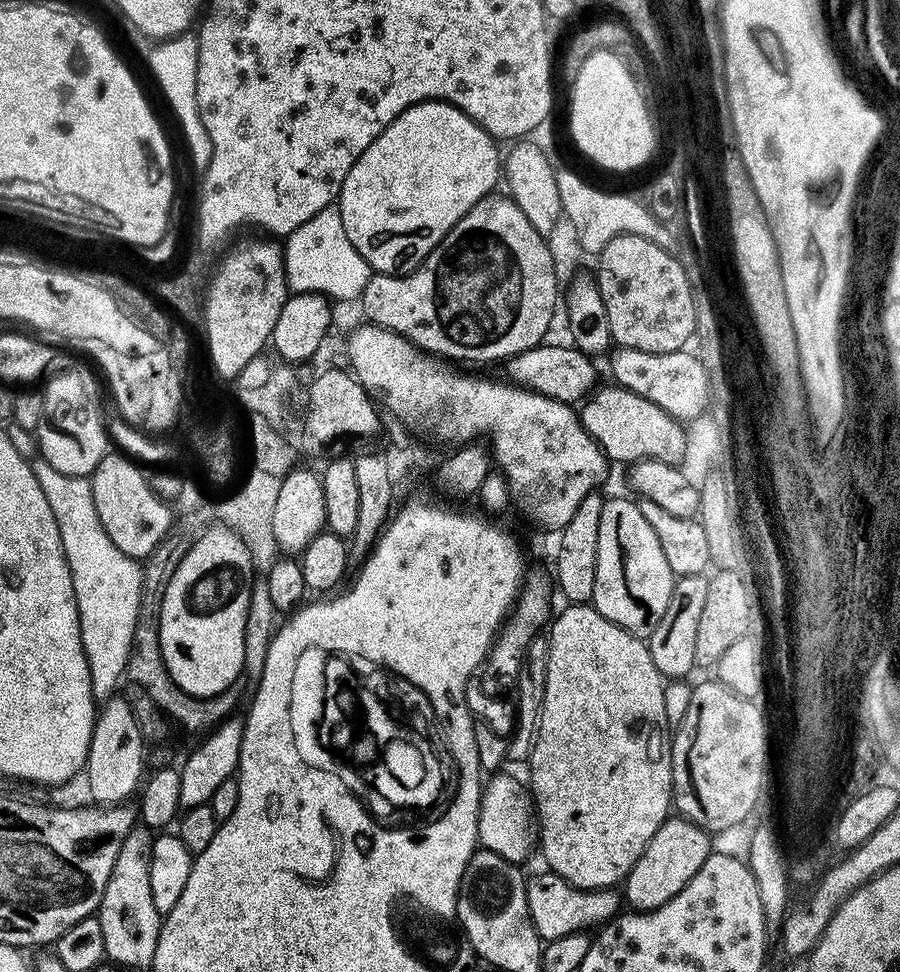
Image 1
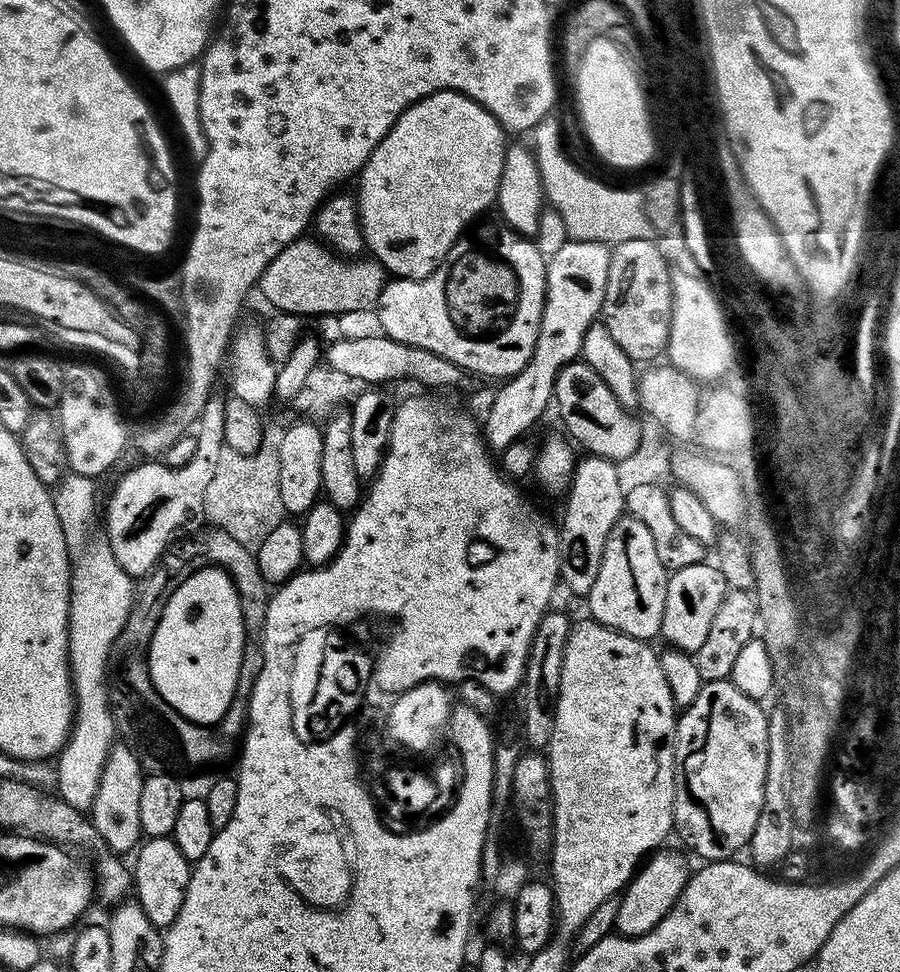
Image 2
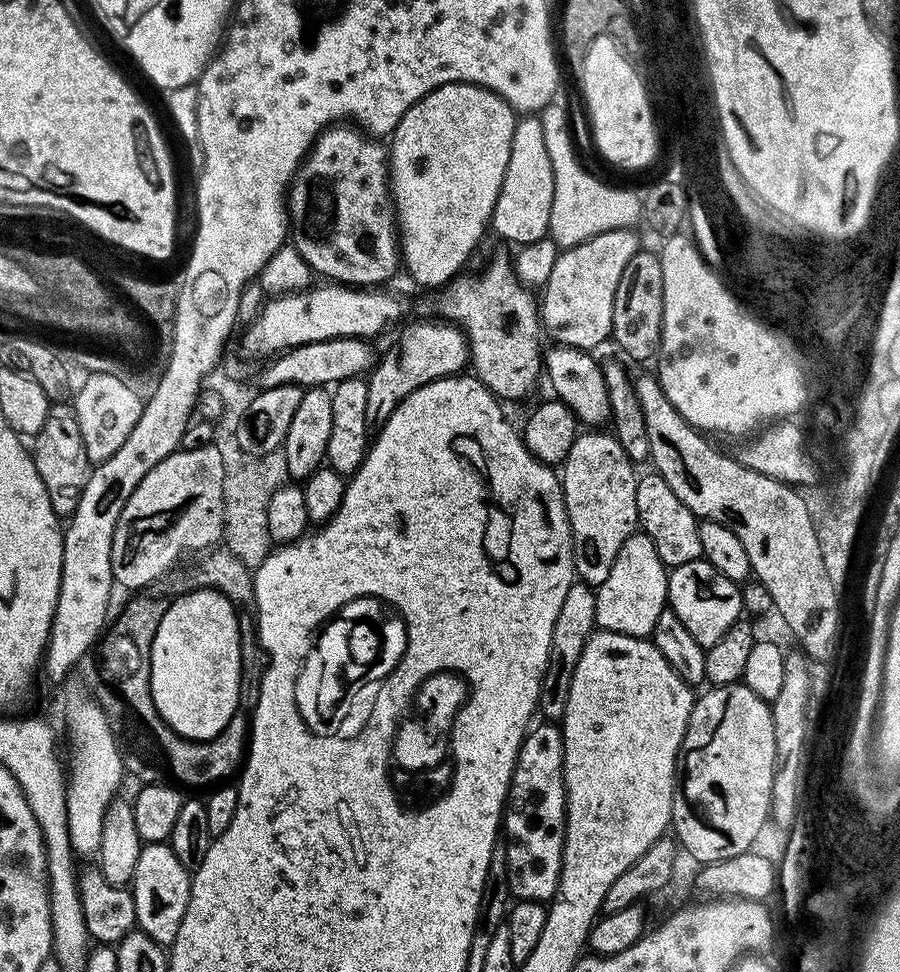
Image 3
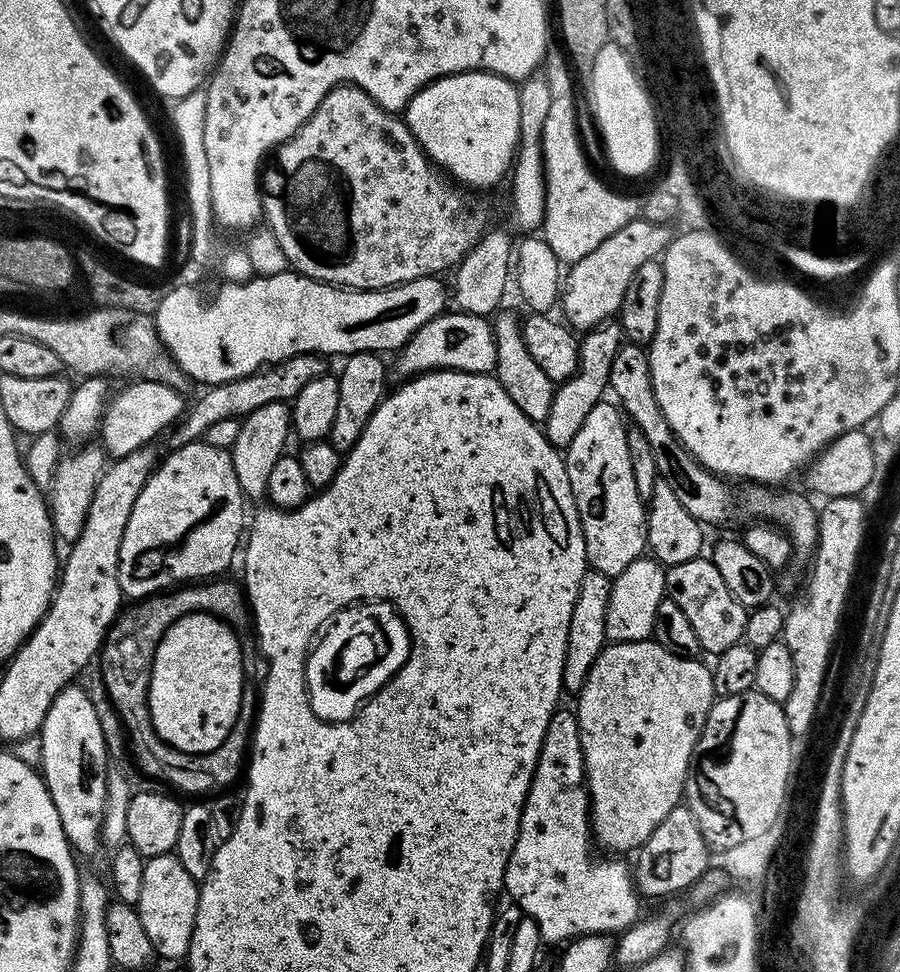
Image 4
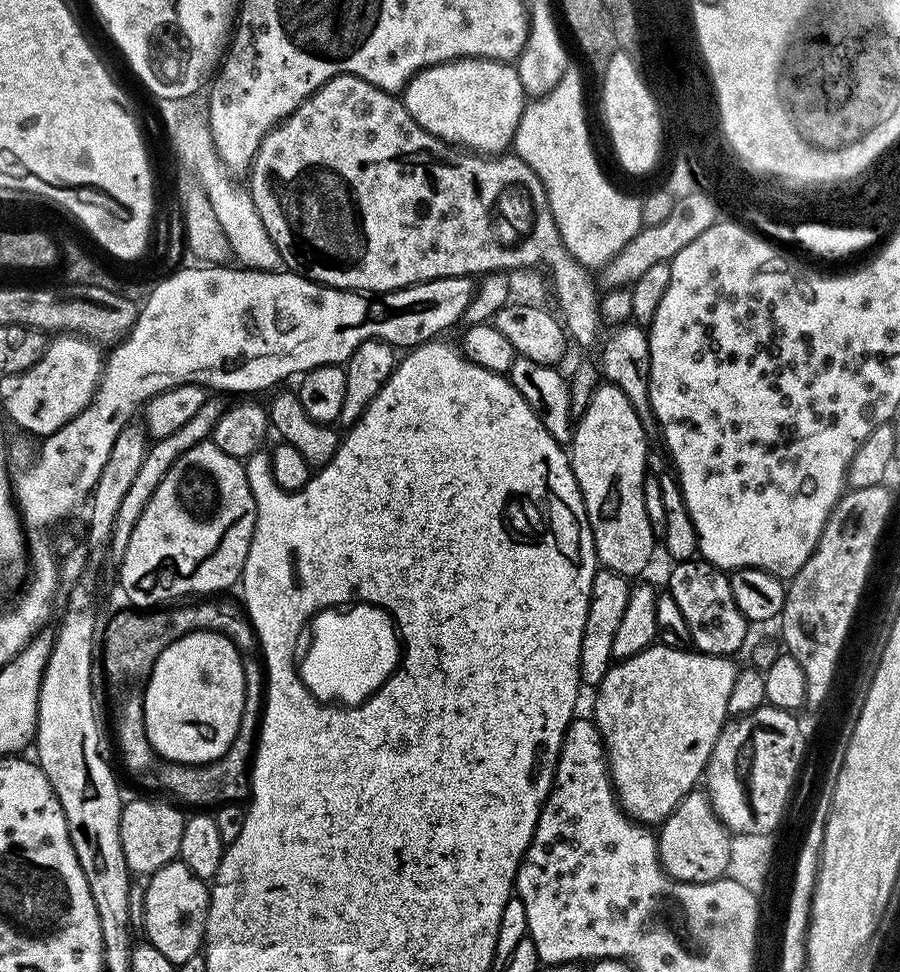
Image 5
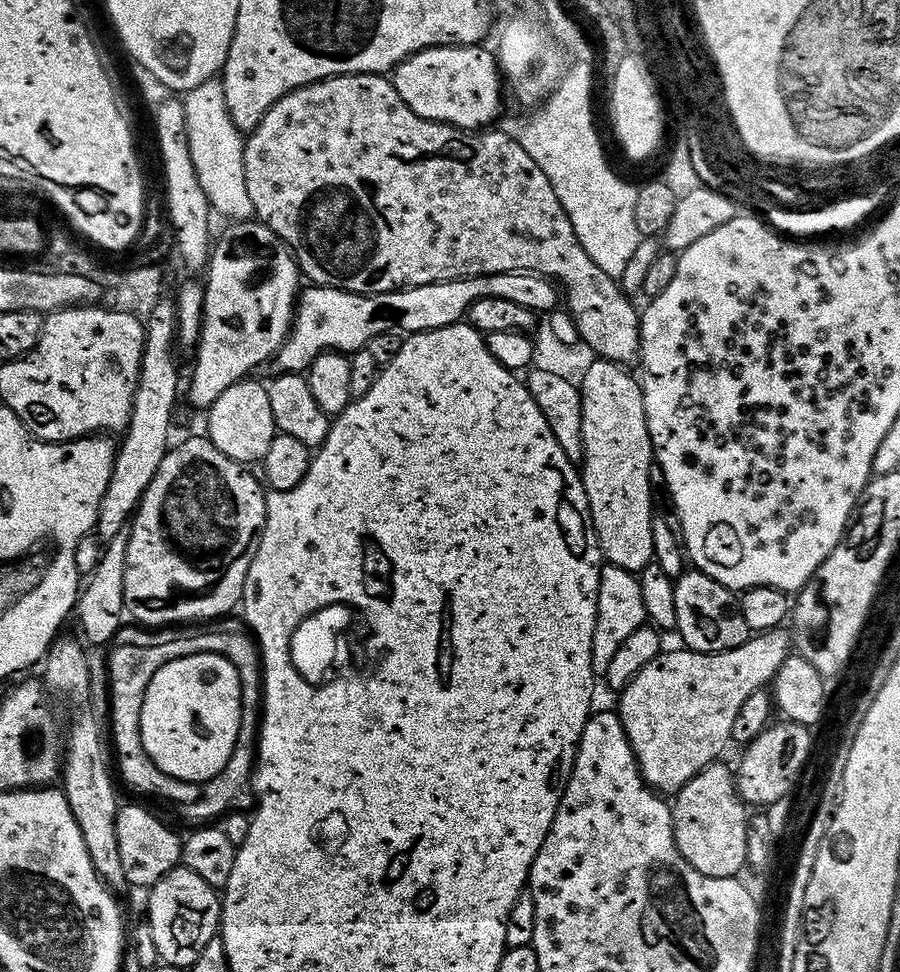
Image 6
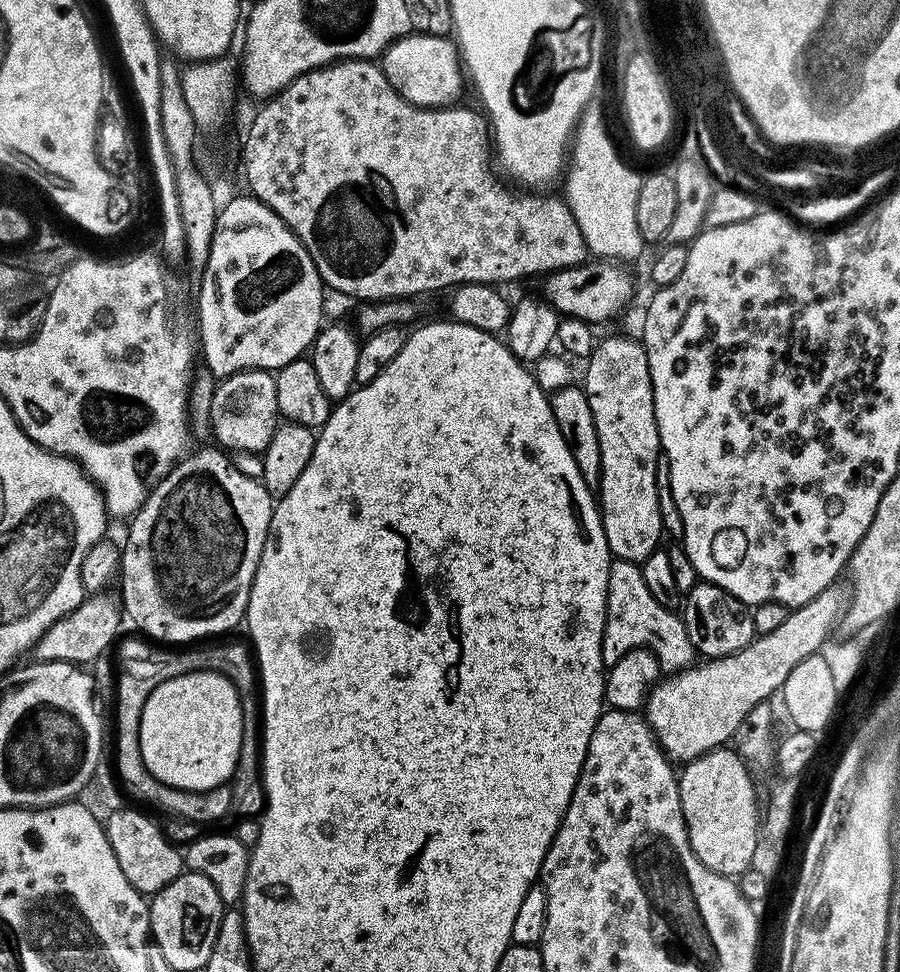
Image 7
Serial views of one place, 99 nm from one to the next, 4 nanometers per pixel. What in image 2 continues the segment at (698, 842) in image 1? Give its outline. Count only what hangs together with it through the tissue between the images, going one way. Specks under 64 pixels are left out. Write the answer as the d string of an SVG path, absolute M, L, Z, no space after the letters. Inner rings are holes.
M657 851L649 857L620 896L618 916L614 922L615 931L619 935L638 937L648 933L666 916L681 896L688 882L690 868L687 868L682 855L664 851Z

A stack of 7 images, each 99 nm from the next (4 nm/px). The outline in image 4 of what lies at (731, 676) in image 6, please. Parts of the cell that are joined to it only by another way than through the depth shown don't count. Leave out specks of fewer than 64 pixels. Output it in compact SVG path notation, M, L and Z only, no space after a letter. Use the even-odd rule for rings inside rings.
M652 638L630 642L629 644L612 642L598 654L598 658L586 678L584 689L578 694L577 700L580 701L574 704L574 711L578 722L578 730L580 731L582 754L584 755L584 778L590 797L592 835L599 847L601 844L602 847L609 848L612 851L609 853L624 854L620 852L630 851L629 853L631 853L633 850L639 849L640 845L646 842L646 838L650 838L650 834L654 834L654 830L658 830L658 822L662 822L662 818L666 818L666 814L670 814L670 810L677 808L685 795L685 780L691 762L692 751L695 750L704 723L707 720L707 715L710 714L712 705L717 699L714 682L712 681L712 668L709 665L704 665L702 661L703 659L693 658L674 652L670 648L664 648Z

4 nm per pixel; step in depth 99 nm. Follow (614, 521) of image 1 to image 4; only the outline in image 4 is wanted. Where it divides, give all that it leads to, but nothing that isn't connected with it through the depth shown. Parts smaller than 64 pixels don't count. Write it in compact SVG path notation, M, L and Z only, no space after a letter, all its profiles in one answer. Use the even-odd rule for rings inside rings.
M645 554L622 574L612 580L610 602L606 606L606 634L608 640L618 644L629 644L639 640L649 639L656 630L656 615L658 606L666 598L666 568L659 560Z

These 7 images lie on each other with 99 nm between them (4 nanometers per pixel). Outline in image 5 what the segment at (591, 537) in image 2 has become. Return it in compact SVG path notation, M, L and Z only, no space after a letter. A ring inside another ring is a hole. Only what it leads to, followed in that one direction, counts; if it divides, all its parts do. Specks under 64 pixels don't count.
M607 382L597 383L594 394L584 412L579 413L574 424L570 459L574 478L580 487L580 493L586 506L590 530L596 547L596 559L601 565L614 570L625 578L633 578L652 560L652 547L658 540L652 531L650 518L646 514L644 501L644 478L648 468L648 436L644 433L645 421L638 418L630 398L618 390L618 386Z

